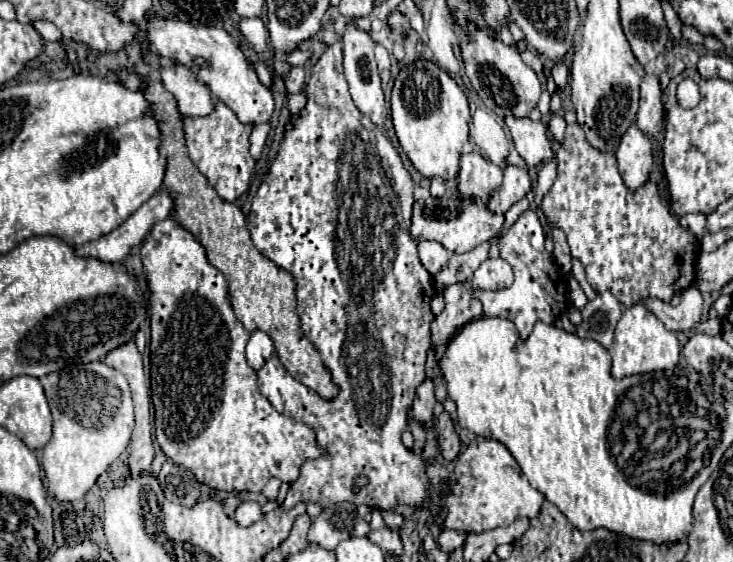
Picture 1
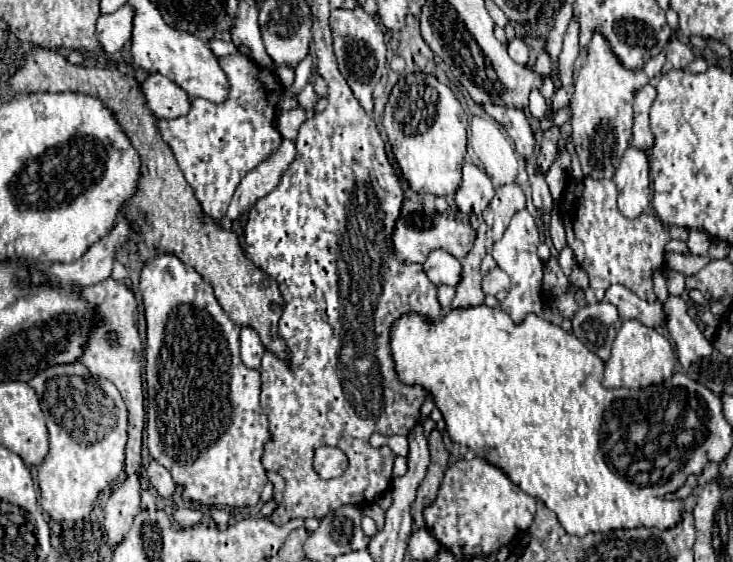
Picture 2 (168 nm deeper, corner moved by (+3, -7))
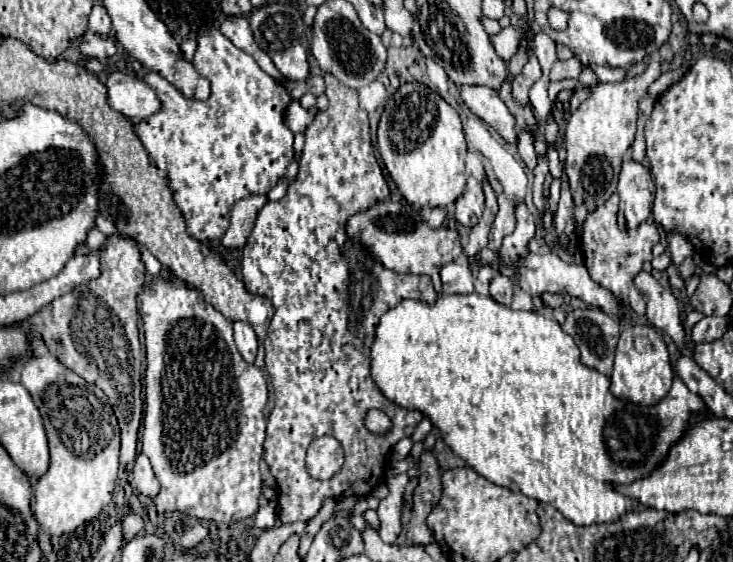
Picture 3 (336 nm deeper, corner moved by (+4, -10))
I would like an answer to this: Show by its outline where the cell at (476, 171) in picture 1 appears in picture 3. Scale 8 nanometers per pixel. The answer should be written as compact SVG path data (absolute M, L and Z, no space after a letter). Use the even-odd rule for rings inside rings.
M470 176L466 192L456 200L456 220L462 226L472 228L478 222L478 218L482 216L482 210L484 210L482 182Z

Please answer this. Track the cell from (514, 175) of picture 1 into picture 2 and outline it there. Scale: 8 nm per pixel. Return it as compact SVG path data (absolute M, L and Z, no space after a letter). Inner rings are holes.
M517 183L511 185L501 185L483 211L483 219L487 223L487 239L499 241L511 221L511 217L519 211L525 209L525 195Z

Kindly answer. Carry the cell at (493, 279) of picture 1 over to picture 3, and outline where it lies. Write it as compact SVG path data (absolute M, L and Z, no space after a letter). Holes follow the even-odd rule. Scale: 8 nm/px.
M494 276L494 280L490 282L490 296L504 304L504 306L510 306L512 304L512 296L514 296L514 282L508 278L508 276Z

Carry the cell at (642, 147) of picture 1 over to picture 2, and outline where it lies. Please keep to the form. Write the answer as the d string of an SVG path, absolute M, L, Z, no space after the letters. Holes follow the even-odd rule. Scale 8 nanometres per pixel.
M629 145L613 181L619 189L619 209L625 217L635 219L649 209L649 159L645 151Z

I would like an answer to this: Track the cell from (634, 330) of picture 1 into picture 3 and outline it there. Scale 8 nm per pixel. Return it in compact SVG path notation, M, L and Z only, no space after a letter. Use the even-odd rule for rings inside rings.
M628 326L618 340L614 372L610 378L610 392L620 400L652 406L658 404L668 394L672 378L674 370L662 336L650 326Z

